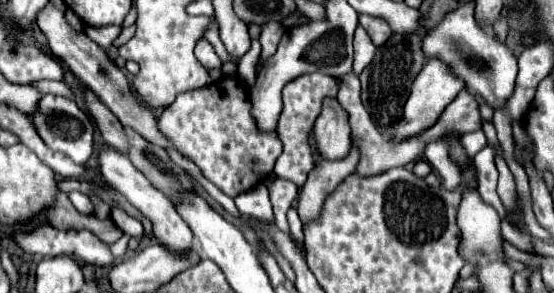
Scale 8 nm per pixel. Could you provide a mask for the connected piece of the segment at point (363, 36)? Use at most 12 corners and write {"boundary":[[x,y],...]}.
{"boundary":[[368,32],[354,34],[354,74],[372,62],[374,48]]}

